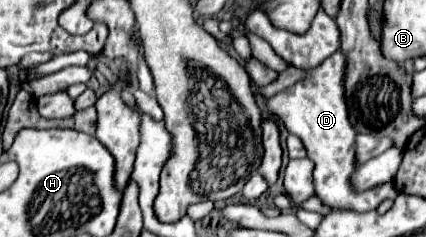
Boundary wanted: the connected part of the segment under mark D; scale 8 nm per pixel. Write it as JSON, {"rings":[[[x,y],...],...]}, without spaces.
{"rings":[[[331,55],[323,65],[309,69],[309,77],[289,87],[287,91],[267,99],[267,107],[285,123],[289,133],[301,137],[307,149],[307,157],[315,163],[313,185],[315,195],[329,209],[353,209],[359,213],[373,211],[389,195],[397,195],[393,183],[377,185],[365,191],[353,187],[353,173],[357,169],[355,159],[355,135],[349,121],[349,111],[345,105],[345,55]]]}

